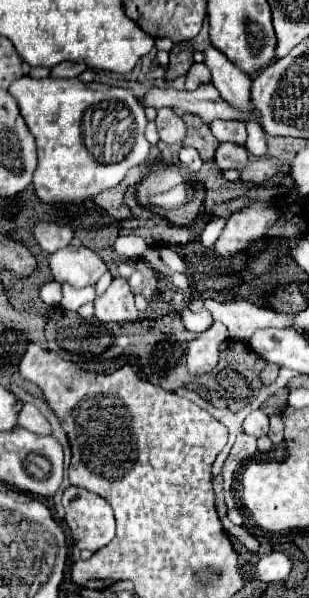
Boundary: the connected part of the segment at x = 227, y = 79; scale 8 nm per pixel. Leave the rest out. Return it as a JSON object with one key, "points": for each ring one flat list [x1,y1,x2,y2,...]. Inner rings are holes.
{"points":[[207,46,203,54,205,54,205,66,209,66,213,74,213,86,219,90,221,98,239,110,249,112,251,78,245,72,241,72,229,58,225,58,217,48]]}

